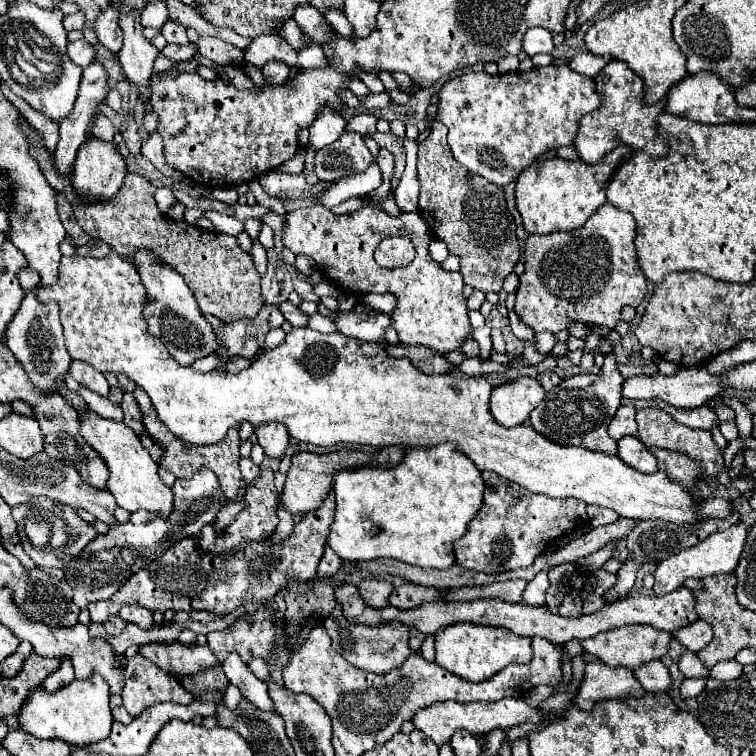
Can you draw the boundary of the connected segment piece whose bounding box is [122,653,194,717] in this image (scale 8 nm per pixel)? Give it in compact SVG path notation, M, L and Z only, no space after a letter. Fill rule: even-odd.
M138 653L136 657L128 659L122 699L124 707L136 717L138 713L142 713L142 709L164 701L188 705L194 701L194 695L186 691L176 679L168 677L150 659Z

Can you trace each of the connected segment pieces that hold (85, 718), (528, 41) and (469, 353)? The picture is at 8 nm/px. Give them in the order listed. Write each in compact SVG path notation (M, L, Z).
M92 675L90 679L74 679L70 685L56 693L44 693L42 689L30 691L26 701L26 713L22 713L22 729L40 739L62 739L76 747L86 747L102 741L110 735L112 713L110 713L110 693L102 677Z
M542 27L528 29L522 37L522 49L526 51L528 57L538 55L538 53L552 53L554 43L552 43L552 33Z
M470 337L466 339L464 345L458 347L458 351L464 353L464 357L476 357L476 359L480 359L480 345L474 339L470 339Z

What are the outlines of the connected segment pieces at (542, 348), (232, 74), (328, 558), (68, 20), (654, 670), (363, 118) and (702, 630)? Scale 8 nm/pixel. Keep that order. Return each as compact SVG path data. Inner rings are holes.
M552 331L536 333L536 349L538 349L538 353L548 355L554 345L556 345L556 333L552 333Z
M222 65L222 71L228 73L228 77L232 79L232 85L236 85L236 89L246 89L246 91L258 89L258 85L250 77L246 77L238 67L234 67L234 65Z
M326 547L324 557L322 557L320 565L318 565L318 577L322 579L322 577L328 577L328 575L334 575L340 569L340 561L342 559L330 547Z
M78 11L78 13L74 13L74 15L66 15L64 17L64 29L66 29L66 33L70 33L70 31L74 31L74 29L84 29L84 13L82 11Z
M648 661L646 665L642 665L642 669L636 669L634 675L648 693L660 693L672 689L670 671L662 665L662 661Z
M360 113L348 121L346 129L356 131L360 135L374 135L376 133L376 121L378 121L378 117L374 113Z
M698 619L696 623L682 627L674 637L678 637L678 641L680 641L686 649L690 649L690 651L700 651L700 649L706 647L708 641L712 639L712 627L710 627L706 621Z

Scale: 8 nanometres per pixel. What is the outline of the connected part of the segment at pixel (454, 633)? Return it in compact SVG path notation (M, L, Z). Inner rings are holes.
M450 625L440 629L436 635L436 663L446 671L466 677L466 681L486 681L502 671L510 663L526 663L530 661L530 637L520 637L510 633L508 629L490 629L482 625Z

